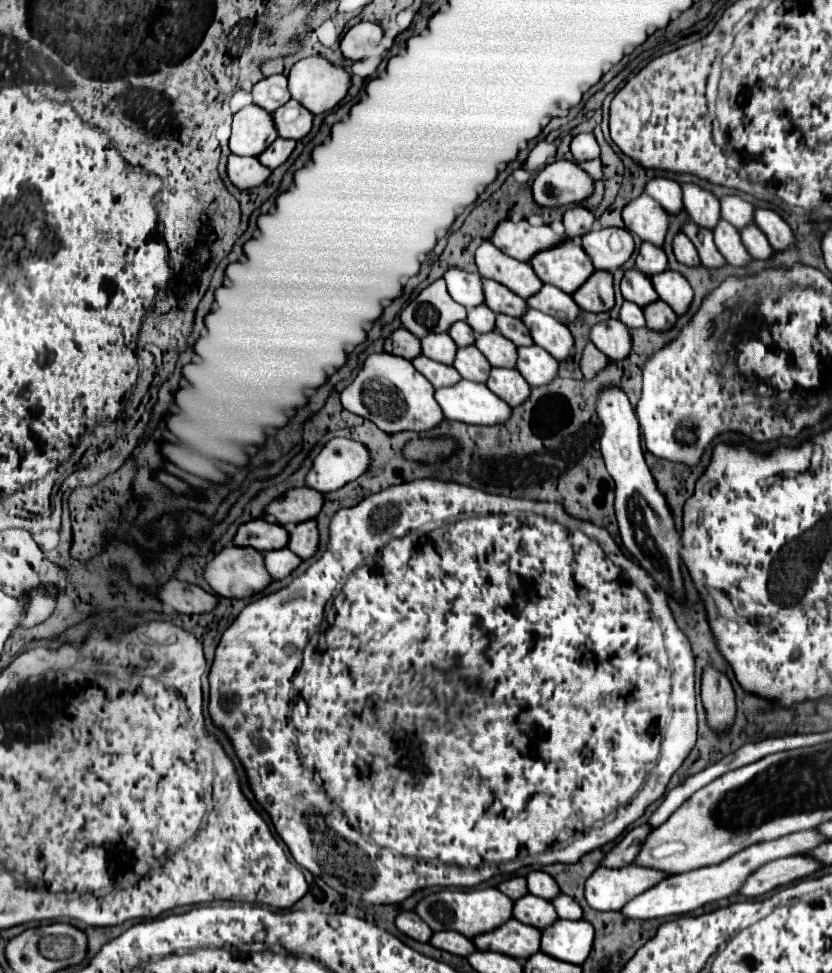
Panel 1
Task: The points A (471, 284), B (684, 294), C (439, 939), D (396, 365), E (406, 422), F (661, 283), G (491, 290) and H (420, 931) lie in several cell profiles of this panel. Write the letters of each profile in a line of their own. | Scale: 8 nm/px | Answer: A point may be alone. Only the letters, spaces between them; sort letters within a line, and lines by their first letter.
A
B F
C
D E
G
H

